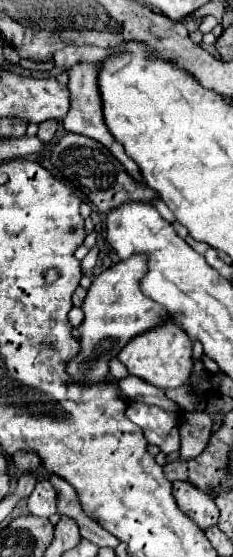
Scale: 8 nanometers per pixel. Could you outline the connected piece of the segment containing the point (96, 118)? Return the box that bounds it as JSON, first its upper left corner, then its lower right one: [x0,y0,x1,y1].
[63,62,141,180]

